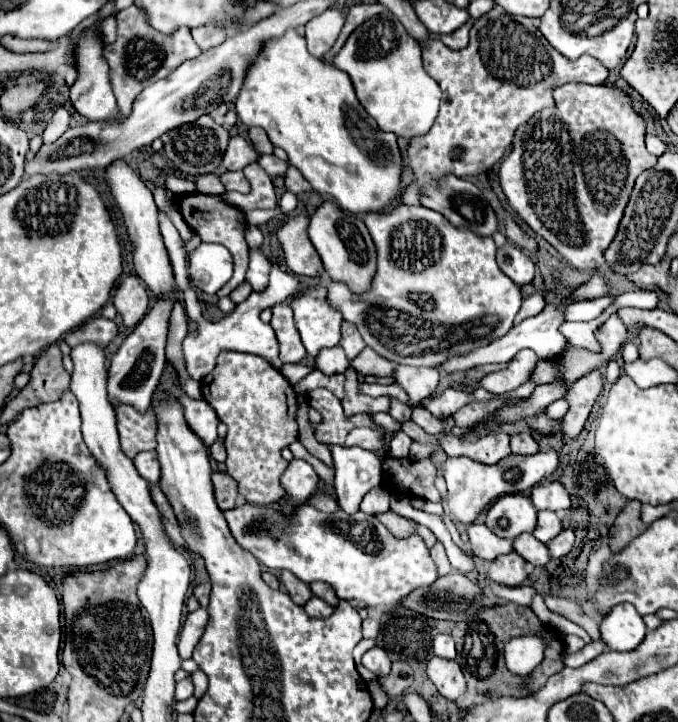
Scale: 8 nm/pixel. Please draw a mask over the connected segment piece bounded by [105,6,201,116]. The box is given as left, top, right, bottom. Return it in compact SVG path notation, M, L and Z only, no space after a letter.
M129 6L121 10L117 14L117 22L117 40L105 46L105 58L111 66L111 84L119 110L123 116L129 116L137 94L145 86L169 76L181 62L197 58L201 54L201 48L195 44L189 28L179 28L173 34L153 30L153 26L149 26L145 18L145 10L141 10L139 6Z

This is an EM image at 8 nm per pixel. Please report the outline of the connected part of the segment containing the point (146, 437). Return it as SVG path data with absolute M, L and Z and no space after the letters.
M121 404L115 406L115 412L117 412L121 448L129 458L133 458L141 450L155 450L157 424L151 408L147 410L147 414L137 414L133 406Z

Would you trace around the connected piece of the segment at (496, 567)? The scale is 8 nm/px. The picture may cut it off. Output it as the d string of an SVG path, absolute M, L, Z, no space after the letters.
M509 552L503 556L497 556L489 570L487 576L497 582L497 584L505 584L505 586L521 586L523 580L527 578L525 572L525 560L517 554L517 552Z

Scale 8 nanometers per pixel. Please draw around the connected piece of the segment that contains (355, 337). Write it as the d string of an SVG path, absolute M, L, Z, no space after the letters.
M343 322L343 326L341 326L341 342L339 342L339 346L345 350L345 354L347 354L347 358L349 360L353 360L367 344L363 342L363 338L361 338L361 334L357 332L357 328L351 324L351 322Z

